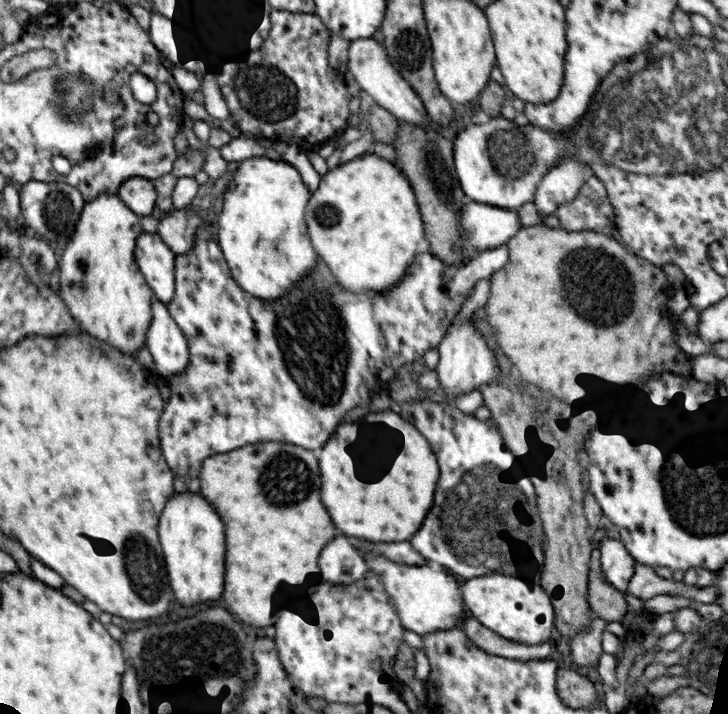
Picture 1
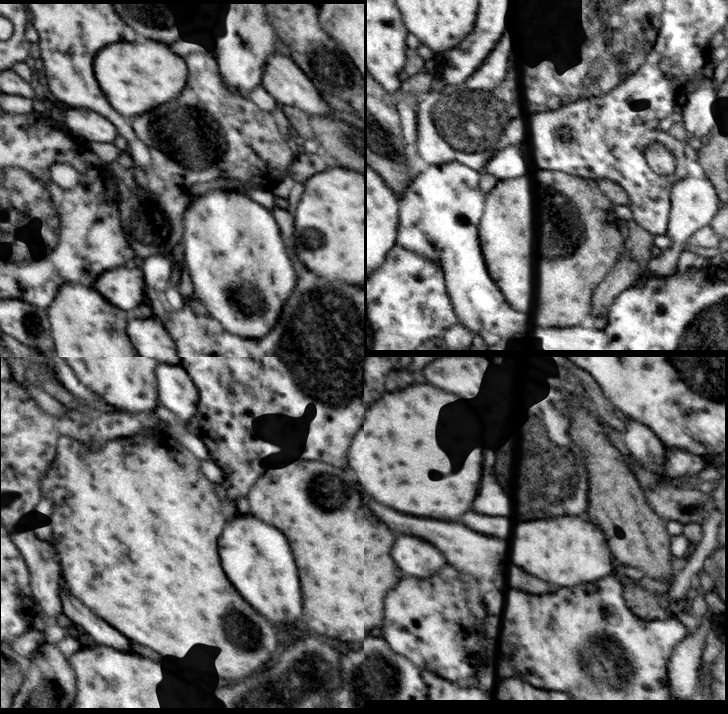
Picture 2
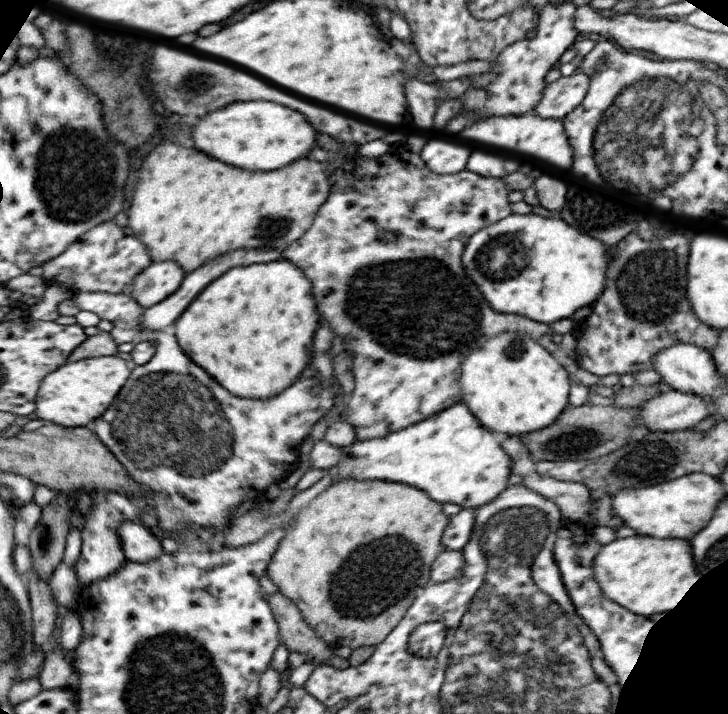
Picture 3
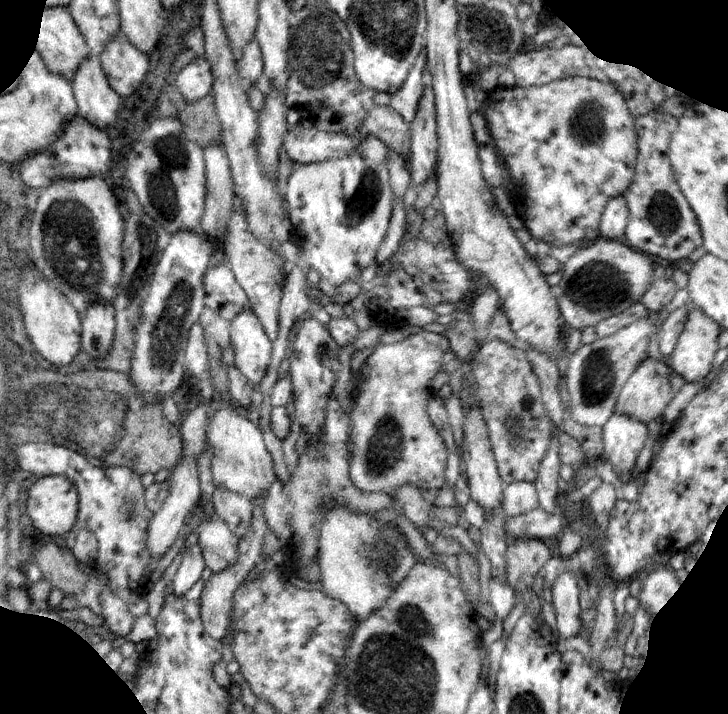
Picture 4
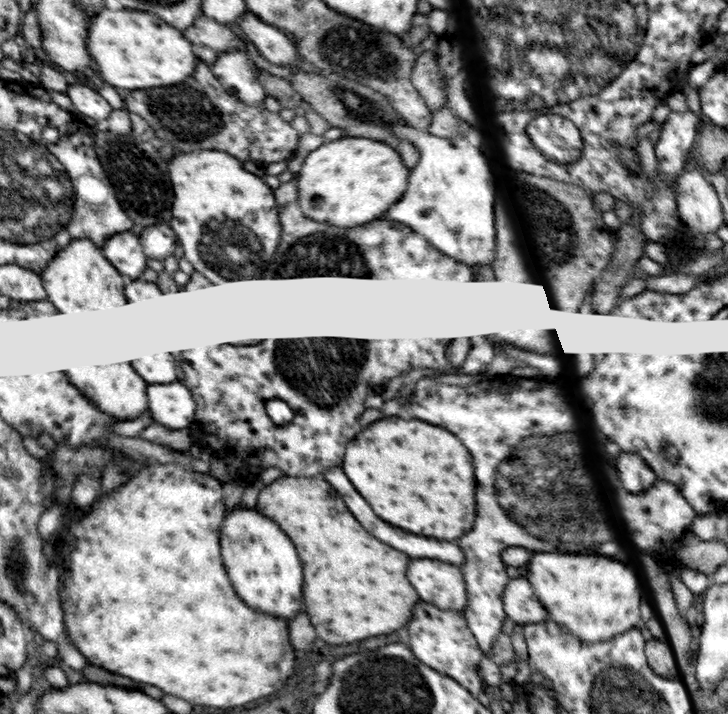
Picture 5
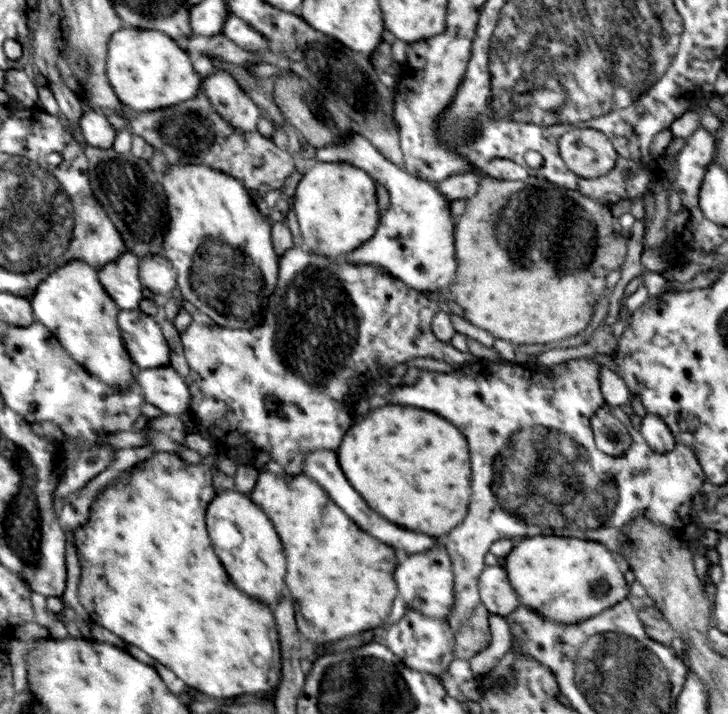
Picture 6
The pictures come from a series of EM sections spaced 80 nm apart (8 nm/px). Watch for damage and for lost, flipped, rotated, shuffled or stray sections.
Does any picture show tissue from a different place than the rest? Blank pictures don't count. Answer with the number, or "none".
4

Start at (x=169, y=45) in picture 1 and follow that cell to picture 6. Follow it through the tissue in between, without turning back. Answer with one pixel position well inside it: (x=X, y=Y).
(x=98, y=132)

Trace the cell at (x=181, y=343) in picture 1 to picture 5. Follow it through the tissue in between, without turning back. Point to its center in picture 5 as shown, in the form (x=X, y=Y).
(x=170, y=404)

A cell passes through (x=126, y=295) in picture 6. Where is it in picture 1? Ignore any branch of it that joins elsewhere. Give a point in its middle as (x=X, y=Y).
(x=138, y=194)

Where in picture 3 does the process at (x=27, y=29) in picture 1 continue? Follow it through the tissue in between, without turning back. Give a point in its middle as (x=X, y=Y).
(x=680, y=130)

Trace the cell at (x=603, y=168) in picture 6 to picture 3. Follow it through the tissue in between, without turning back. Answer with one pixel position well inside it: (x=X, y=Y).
(x=426, y=640)

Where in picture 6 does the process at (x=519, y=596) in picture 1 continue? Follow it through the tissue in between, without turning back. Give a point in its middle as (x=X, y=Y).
(x=566, y=580)

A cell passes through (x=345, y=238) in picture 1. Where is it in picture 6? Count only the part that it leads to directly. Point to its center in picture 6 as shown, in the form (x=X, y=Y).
(x=336, y=208)

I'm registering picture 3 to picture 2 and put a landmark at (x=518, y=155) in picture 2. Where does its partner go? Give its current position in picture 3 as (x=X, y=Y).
(x=460, y=554)

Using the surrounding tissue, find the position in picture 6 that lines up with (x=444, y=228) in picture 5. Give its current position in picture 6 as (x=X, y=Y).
(x=412, y=266)

